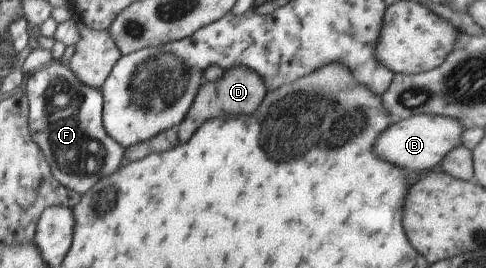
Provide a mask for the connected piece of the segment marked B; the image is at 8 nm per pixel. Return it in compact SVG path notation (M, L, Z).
M416 114L406 119L396 120L386 130L379 135L375 141L374 151L393 163L412 171L427 173L434 169L438 163L446 157L454 148L462 146L462 133L465 127L456 119L450 116Z

